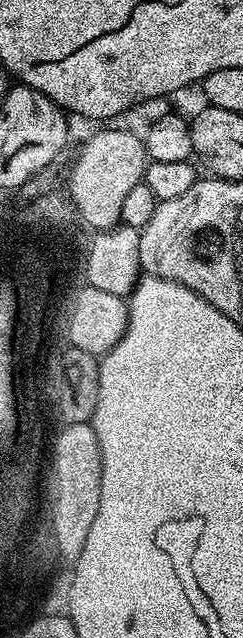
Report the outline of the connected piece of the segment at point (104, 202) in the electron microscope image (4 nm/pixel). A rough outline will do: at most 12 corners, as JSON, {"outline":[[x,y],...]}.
{"outline":[[101,130],[82,146],[67,195],[93,230],[121,223],[144,181],[140,135]]}

